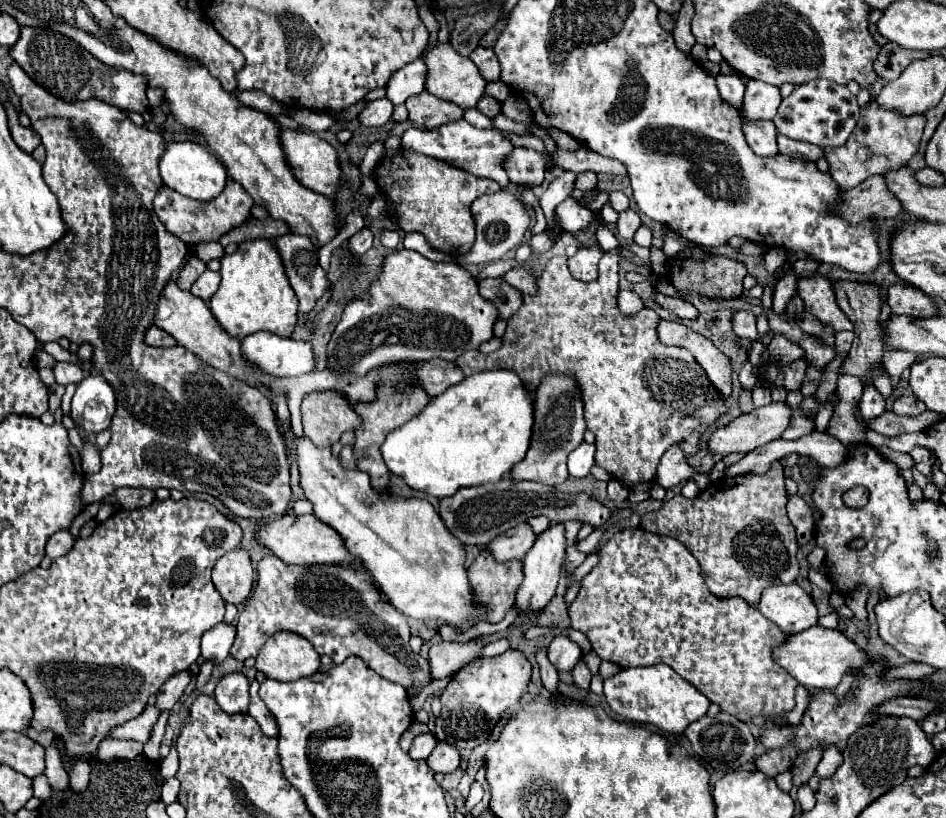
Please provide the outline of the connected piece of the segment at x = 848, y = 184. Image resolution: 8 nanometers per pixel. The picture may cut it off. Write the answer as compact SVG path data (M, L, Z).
M876 101L868 103L866 107L860 109L860 121L852 131L848 143L842 147L824 149L826 161L830 165L828 173L838 183L840 189L852 189L860 185L864 179L868 179L870 175L880 175L890 169L904 167L920 147L924 123L926 123L924 115L902 117L896 111L886 111L878 107Z

